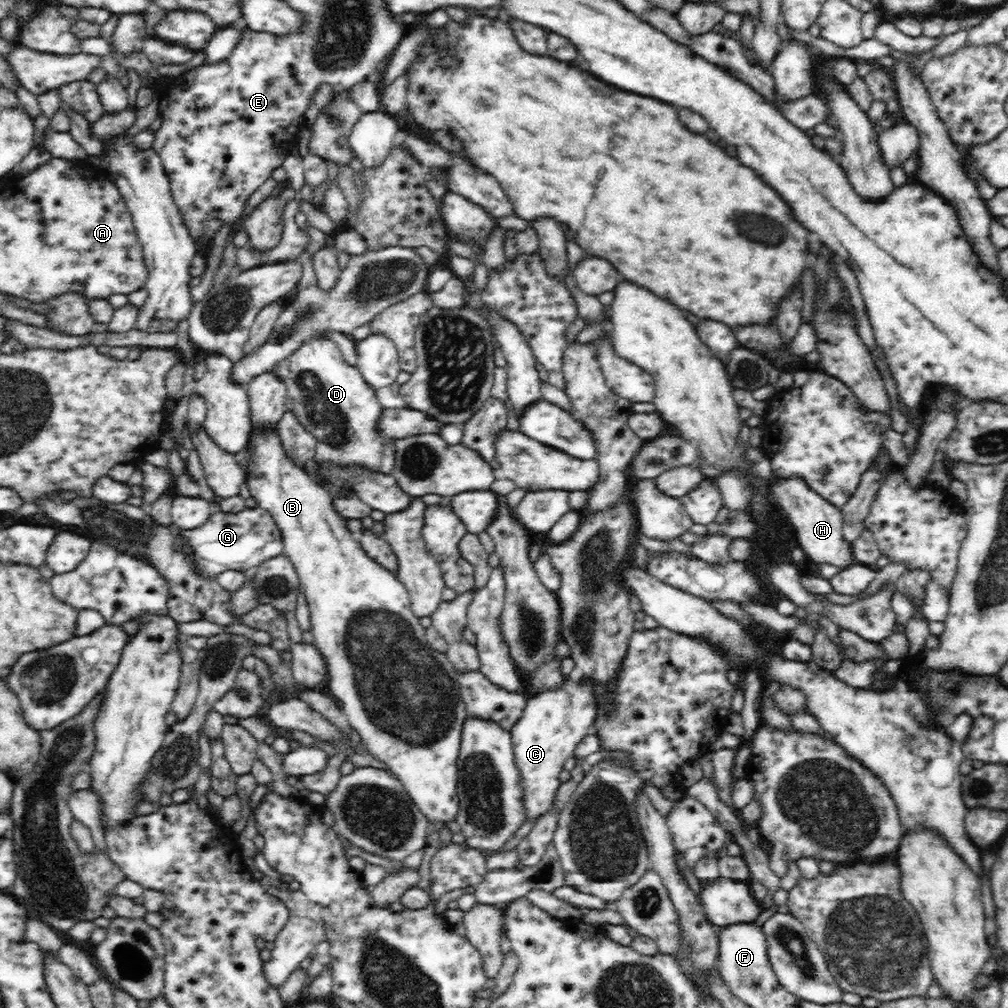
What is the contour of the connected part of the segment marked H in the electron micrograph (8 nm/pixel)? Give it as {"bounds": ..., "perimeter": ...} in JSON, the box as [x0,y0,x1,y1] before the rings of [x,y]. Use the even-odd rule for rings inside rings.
{"bounds":[771,476,855,568],"perimeter":[[[799,476],[782,479],[773,477],[771,486],[773,502],[786,514],[789,525],[794,527],[800,547],[806,553],[808,561],[814,564],[827,563],[834,567],[848,568],[855,564],[851,544],[843,536],[843,517],[838,508],[830,501],[826,501],[809,488]]]}

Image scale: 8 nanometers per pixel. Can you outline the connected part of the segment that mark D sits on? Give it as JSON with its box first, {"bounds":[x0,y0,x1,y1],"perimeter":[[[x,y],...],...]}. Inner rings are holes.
{"bounds":[268,334,395,474],"perimeter":[[[326,334],[303,343],[290,356],[276,363],[268,373],[280,377],[287,385],[284,398],[285,411],[292,411],[304,429],[316,437],[314,462],[339,464],[340,467],[355,467],[357,464],[383,474],[389,474],[394,468],[395,441],[388,439],[386,435],[380,435],[379,419],[383,409],[376,399],[376,392],[364,380],[357,366],[350,366],[344,361],[340,348],[334,341],[328,339]]]}

